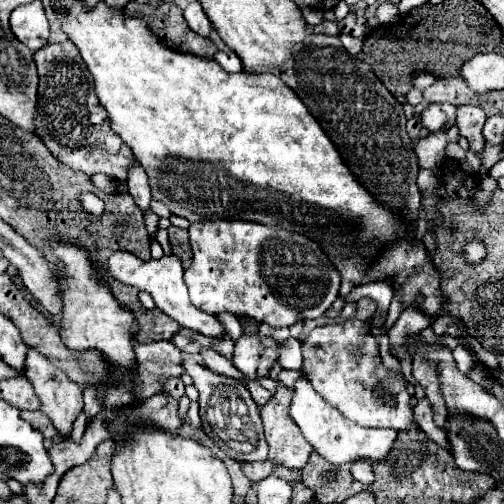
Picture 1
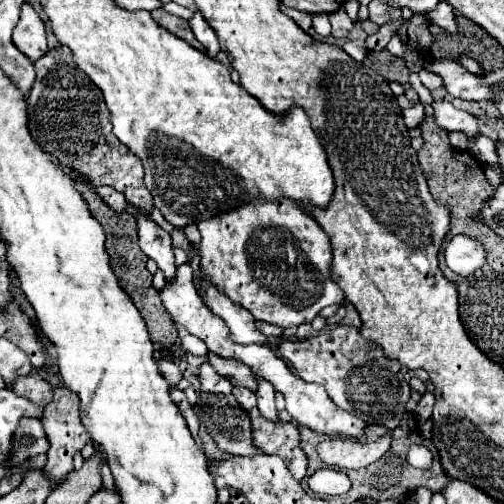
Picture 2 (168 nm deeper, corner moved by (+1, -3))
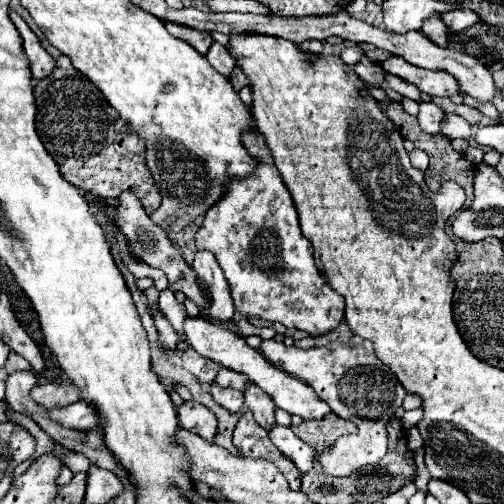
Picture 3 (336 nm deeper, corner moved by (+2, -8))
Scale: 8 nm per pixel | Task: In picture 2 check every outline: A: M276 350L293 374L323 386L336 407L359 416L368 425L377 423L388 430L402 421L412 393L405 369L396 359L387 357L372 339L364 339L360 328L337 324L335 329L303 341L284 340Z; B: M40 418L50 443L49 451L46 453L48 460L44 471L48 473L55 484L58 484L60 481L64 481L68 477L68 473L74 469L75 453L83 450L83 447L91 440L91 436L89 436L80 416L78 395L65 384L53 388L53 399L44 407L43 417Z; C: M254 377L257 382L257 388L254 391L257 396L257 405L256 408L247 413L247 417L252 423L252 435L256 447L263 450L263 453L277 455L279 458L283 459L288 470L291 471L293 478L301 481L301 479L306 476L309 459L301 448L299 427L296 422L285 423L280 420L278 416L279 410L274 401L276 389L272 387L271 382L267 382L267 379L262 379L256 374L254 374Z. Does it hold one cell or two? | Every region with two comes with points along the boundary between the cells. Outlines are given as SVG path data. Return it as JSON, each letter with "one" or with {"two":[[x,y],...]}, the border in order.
{"A":"one","B":"one","C":{"two":[[256,407],[262,416],[271,421],[280,420]]}}

